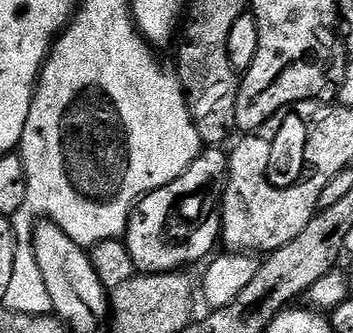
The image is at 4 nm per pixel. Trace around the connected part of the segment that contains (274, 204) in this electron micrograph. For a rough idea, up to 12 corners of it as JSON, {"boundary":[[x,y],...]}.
{"boundary":[[259,134],[228,155],[221,242],[269,255],[294,241],[333,179],[316,175],[300,203],[264,187]]}

